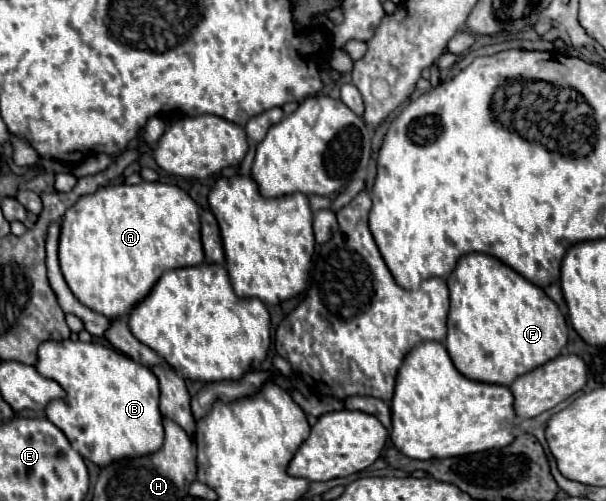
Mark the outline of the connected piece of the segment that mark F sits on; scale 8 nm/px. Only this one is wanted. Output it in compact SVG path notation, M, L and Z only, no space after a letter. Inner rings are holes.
M468 253L458 259L458 265L452 275L448 275L446 283L450 289L446 349L454 367L468 379L508 387L516 377L558 357L564 349L568 341L568 327L558 305L538 285L528 283L500 259L484 253Z

